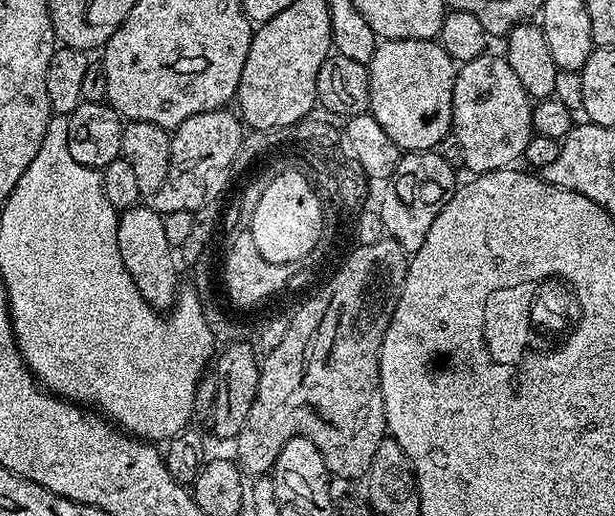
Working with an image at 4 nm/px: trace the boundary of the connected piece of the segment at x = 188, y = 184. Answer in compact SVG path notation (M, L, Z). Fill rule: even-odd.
M226 107L204 111L200 115L192 115L192 119L184 119L184 123L173 130L168 179L164 179L164 187L160 187L160 191L149 194L150 208L163 215L172 211L197 214L202 209L200 207L210 193L210 180L226 173L236 159L243 141L243 122L237 112L230 111Z

